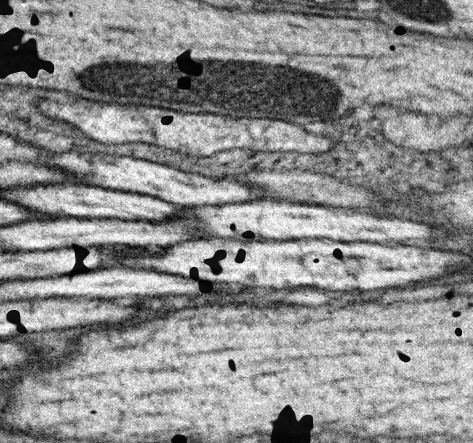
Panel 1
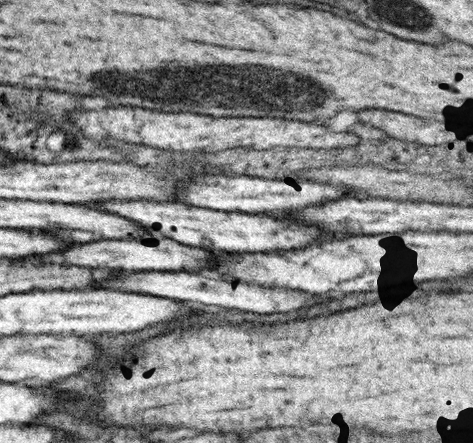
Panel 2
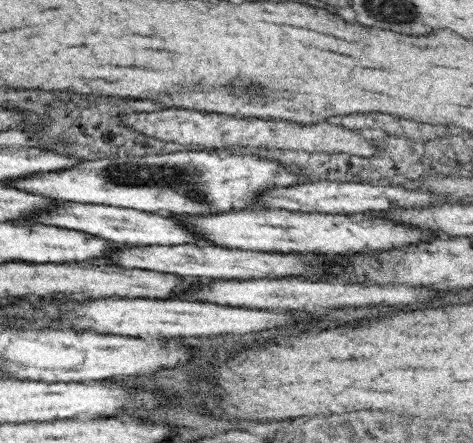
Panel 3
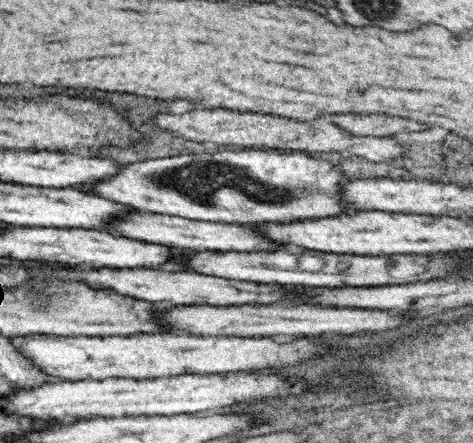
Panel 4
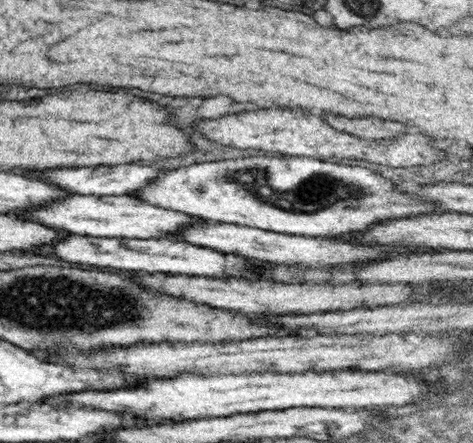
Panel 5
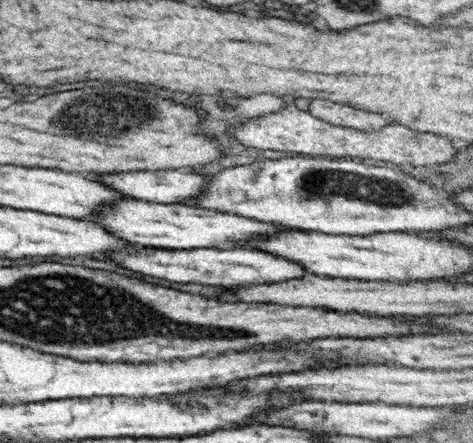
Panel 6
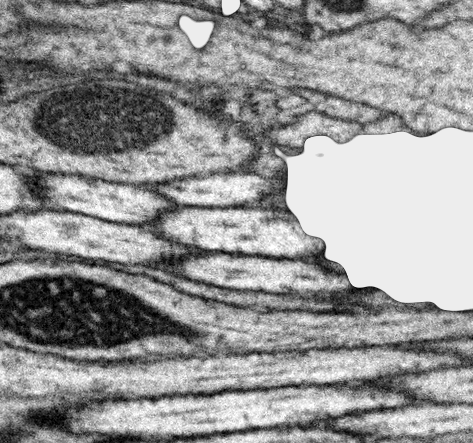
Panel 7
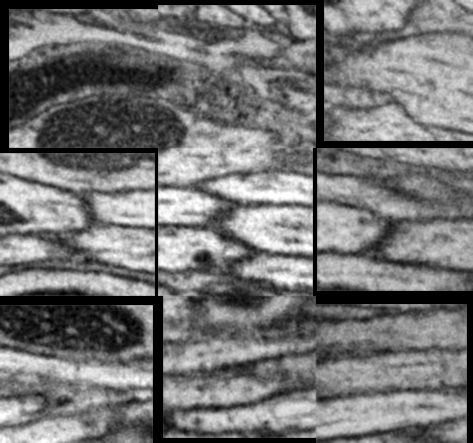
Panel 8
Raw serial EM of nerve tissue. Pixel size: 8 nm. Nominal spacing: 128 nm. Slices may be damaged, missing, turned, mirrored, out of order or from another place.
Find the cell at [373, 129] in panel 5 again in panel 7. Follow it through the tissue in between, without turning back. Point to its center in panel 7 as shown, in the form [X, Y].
[347, 111]

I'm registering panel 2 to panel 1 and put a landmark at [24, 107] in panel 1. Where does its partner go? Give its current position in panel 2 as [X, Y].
[21, 108]

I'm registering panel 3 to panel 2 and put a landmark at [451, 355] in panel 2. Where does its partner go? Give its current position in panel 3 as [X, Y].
[454, 354]

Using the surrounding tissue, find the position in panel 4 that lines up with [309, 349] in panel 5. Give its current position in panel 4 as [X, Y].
[309, 347]

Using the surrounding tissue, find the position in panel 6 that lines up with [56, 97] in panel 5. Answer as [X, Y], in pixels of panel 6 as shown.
[58, 97]

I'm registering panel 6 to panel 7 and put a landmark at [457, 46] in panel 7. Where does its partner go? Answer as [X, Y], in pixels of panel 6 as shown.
[453, 49]

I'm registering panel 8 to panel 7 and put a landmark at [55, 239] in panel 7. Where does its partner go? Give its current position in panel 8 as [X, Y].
[54, 247]

